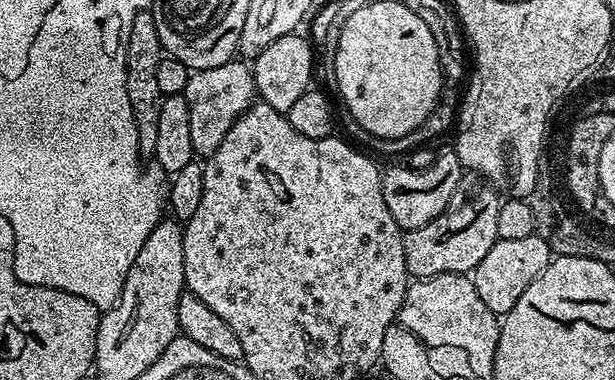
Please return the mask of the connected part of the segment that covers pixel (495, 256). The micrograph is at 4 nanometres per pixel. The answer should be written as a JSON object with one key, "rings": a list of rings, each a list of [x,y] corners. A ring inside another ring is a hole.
{"rings":[[[539,234],[531,237],[523,237],[512,241],[498,239],[497,244],[479,261],[477,268],[471,272],[471,278],[475,285],[475,293],[479,293],[483,305],[491,309],[498,317],[503,317],[511,309],[515,309],[515,301],[523,297],[527,285],[547,269],[551,258],[549,241]]]}

